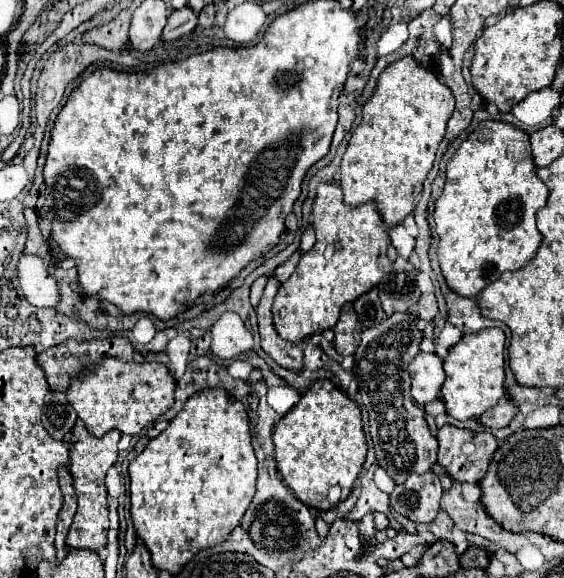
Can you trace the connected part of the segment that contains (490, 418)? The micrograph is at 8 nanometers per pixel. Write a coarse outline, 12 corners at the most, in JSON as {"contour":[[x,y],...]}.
{"contour":[[503,398],[477,420],[485,428],[505,428],[517,406]]}

